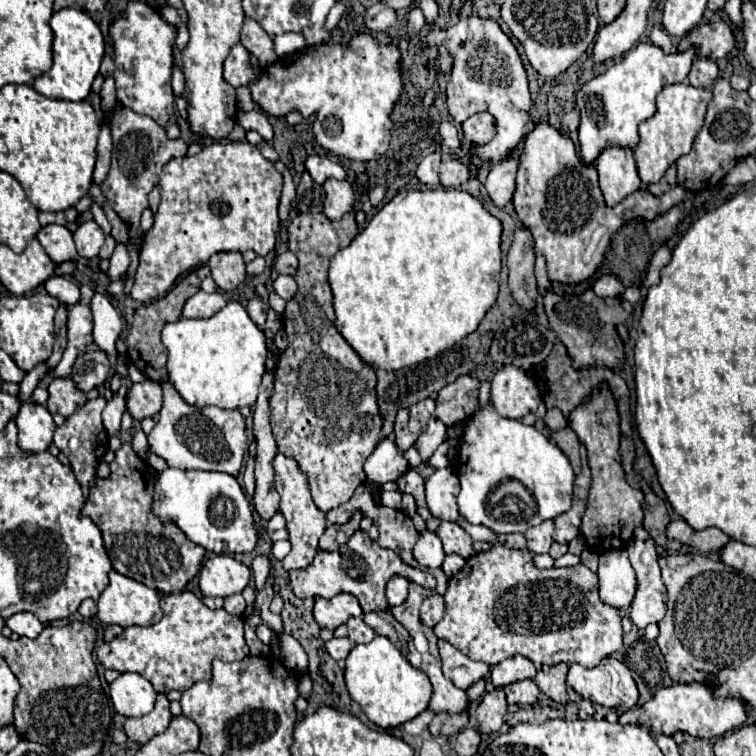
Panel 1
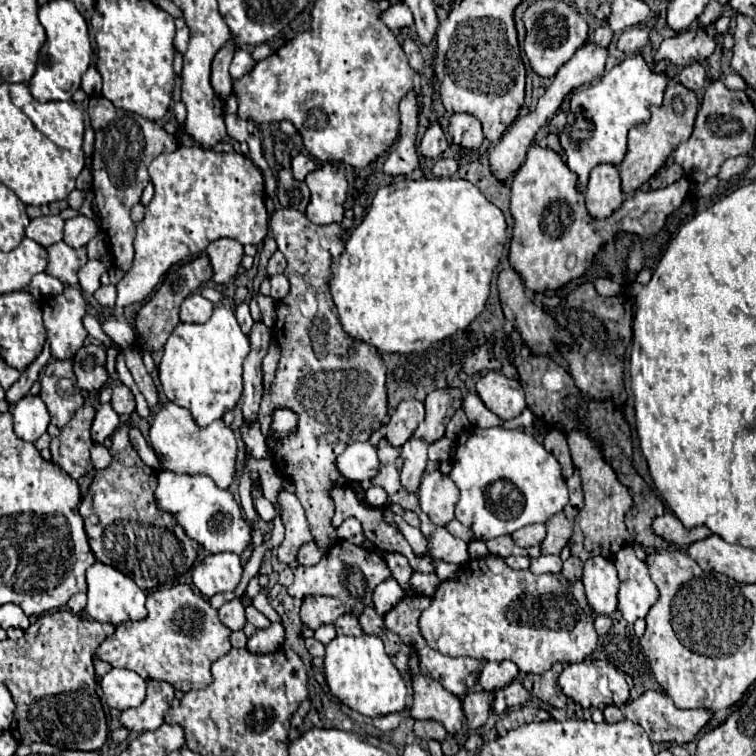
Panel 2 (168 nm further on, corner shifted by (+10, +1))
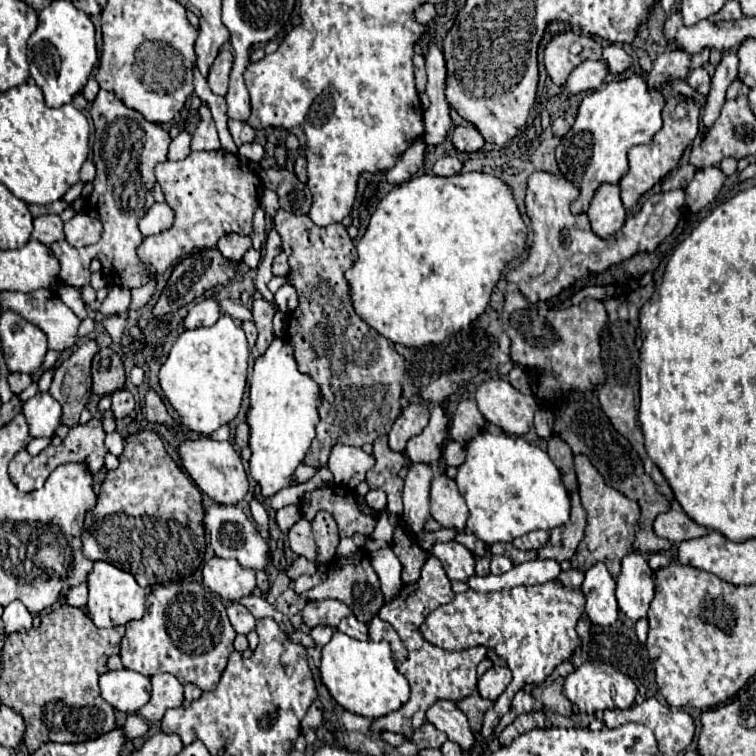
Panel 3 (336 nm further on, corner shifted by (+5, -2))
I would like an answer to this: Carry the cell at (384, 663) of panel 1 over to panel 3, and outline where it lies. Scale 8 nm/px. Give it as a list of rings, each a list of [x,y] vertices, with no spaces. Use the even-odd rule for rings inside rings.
[[[335,632],[331,642],[323,646],[323,658],[319,670],[323,684],[329,688],[337,704],[369,720],[399,710],[411,696],[409,682],[395,668],[393,652],[387,642],[373,642],[373,640],[361,642],[349,638],[343,632]]]

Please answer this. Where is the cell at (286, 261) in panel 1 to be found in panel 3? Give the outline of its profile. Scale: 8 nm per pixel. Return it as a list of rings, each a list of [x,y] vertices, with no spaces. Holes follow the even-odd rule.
[[[281,252],[281,254],[275,256],[275,260],[273,260],[273,276],[287,276],[287,272],[289,272],[287,254]]]

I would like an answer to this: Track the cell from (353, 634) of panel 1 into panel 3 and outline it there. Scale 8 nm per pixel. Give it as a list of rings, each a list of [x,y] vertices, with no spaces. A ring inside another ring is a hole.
[[[353,614],[343,618],[343,622],[337,626],[339,632],[351,636],[351,638],[357,638],[357,640],[367,640],[367,626],[363,622],[359,622]]]

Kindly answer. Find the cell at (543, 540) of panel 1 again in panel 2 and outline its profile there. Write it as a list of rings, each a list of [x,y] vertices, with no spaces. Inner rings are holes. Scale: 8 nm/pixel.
[[[534,523],[534,525],[526,525],[518,531],[512,533],[512,539],[518,547],[532,547],[532,545],[540,545],[542,539],[546,537],[546,527],[542,523]]]

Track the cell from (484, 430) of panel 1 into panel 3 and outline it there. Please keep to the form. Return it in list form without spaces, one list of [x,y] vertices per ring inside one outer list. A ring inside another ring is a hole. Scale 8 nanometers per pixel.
[[[489,432],[477,434],[467,444],[467,458],[459,466],[455,482],[469,508],[467,530],[489,546],[495,542],[513,542],[513,538],[523,536],[531,530],[551,530],[555,526],[563,526],[569,518],[571,500],[569,500],[569,492],[563,486],[557,466],[553,464],[547,452],[543,452],[535,444],[529,444],[523,436],[513,436],[513,434],[495,436]]]

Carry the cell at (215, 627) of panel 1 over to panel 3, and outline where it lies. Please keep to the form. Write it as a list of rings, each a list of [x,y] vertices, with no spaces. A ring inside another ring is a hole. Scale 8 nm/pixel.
[[[173,582],[173,584],[153,588],[153,592],[147,596],[145,616],[141,620],[127,622],[125,628],[127,630],[121,640],[121,652],[119,652],[125,668],[135,670],[147,678],[161,674],[161,672],[169,672],[181,684],[191,682],[191,684],[199,686],[201,690],[217,688],[219,678],[225,670],[227,658],[233,652],[233,640],[237,636],[233,626],[229,624],[229,618],[227,618],[221,598],[197,582],[177,582],[177,584]]]

